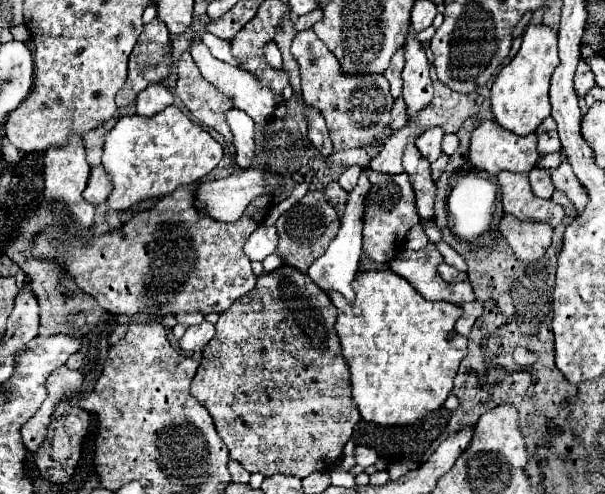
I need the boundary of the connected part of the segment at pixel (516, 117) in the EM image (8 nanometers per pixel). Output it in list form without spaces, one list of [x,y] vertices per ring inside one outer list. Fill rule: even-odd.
[[[532,23],[522,37],[522,47],[516,57],[498,73],[490,89],[490,109],[500,127],[516,135],[528,135],[534,133],[546,117],[550,117],[550,77],[560,63],[556,39],[558,37],[550,27]]]

